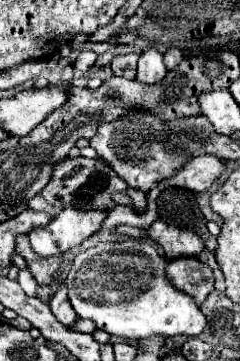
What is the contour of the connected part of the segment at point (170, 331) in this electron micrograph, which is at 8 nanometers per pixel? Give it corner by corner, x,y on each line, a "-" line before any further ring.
122,240
122,242
96,244
94,248
88,248
74,258
74,264
68,272
68,282
66,282
68,284
68,300
74,308
74,312
78,314
78,318
92,320
98,330
104,330
112,336
136,338
136,340
150,338
156,334
198,336
206,328
206,318
188,294
176,290
166,280
166,272
164,272
166,264
168,264
166,258
162,258
150,242

